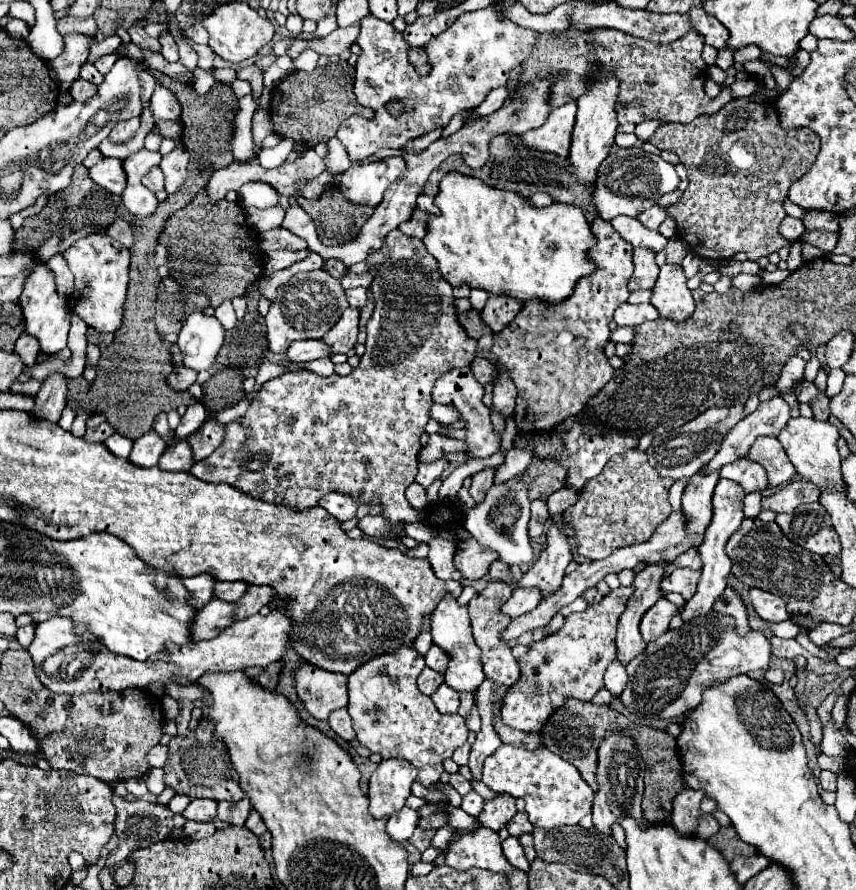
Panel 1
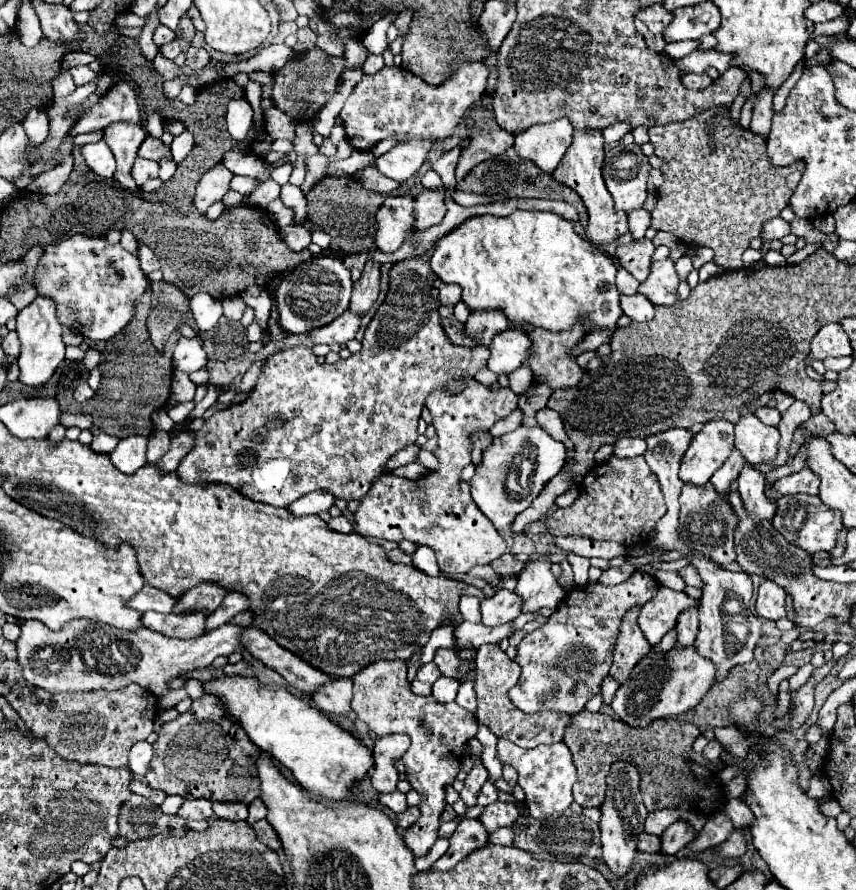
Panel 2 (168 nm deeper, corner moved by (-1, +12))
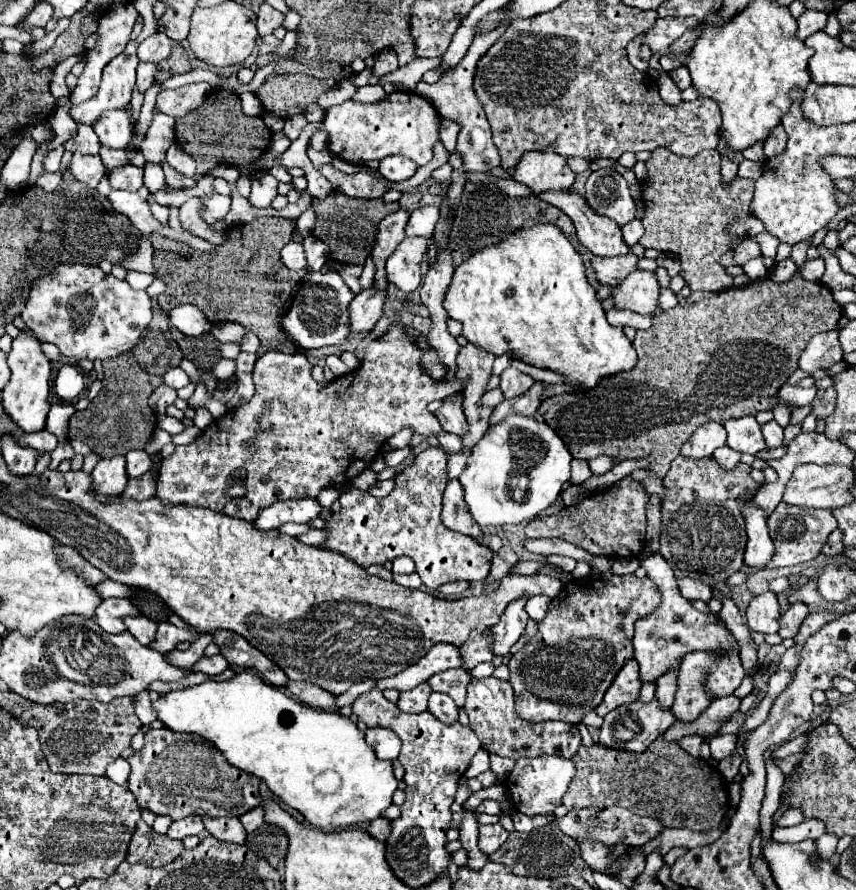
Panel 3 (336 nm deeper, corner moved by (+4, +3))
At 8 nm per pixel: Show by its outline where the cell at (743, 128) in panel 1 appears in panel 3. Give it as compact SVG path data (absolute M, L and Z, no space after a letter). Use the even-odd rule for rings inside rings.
M657 147L651 153L651 159L647 161L649 177L643 185L643 201L645 201L645 217L641 219L645 227L645 235L639 239L639 243L645 249L659 249L663 253L673 253L681 261L683 277L689 283L693 291L725 291L733 287L733 275L727 273L727 269L721 265L721 257L735 249L735 243L741 241L739 235L729 231L729 225L739 221L741 217L751 215L749 207L753 203L755 193L755 181L753 179L741 179L735 177L731 183L723 183L721 177L721 165L719 165L719 153L715 149L701 151L695 157L679 157L667 147Z

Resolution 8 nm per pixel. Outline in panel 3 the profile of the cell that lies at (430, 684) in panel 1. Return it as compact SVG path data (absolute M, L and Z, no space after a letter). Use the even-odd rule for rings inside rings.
M421 683L417 685L415 689L409 689L409 691L403 691L399 695L399 709L405 711L405 713L423 713L427 709L427 699L431 695L431 687L429 683Z

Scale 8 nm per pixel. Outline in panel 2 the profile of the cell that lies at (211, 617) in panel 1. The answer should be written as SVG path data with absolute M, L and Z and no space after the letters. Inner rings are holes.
M144 612L142 626L148 630L166 634L170 638L196 638L204 632L206 616L202 612L192 612L184 616L176 614L158 614L158 612Z

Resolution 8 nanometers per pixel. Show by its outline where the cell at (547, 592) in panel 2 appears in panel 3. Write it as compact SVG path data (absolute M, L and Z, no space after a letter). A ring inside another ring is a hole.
M519 597L509 603L509 607L503 611L501 621L491 627L491 633L495 635L493 653L495 655L509 655L511 645L521 637L525 631L525 625L529 621L529 615L525 611L525 603L529 597Z

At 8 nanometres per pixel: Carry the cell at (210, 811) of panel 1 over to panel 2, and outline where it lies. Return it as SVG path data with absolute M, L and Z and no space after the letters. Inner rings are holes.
M186 800L178 810L178 816L184 820L208 820L212 818L212 802L210 800Z

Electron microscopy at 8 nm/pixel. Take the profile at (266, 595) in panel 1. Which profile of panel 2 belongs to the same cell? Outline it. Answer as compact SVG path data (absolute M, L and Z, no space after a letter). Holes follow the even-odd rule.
M228 592L224 596L224 600L220 602L218 610L214 610L208 618L206 618L206 630L216 630L218 626L226 624L232 616L236 616L238 612L246 610L248 606L248 598L244 594L236 594L236 592Z

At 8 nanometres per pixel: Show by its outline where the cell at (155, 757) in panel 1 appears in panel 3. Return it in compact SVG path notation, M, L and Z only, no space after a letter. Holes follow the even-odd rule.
M119 757L117 761L113 761L109 767L107 767L107 773L109 779L113 779L115 783L123 785L123 787L129 787L129 773L131 773L131 765L127 759Z

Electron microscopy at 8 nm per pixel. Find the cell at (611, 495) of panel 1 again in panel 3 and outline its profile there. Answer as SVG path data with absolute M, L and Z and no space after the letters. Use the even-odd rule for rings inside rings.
M625 475L613 487L593 491L577 505L565 507L549 517L535 517L525 527L525 535L529 539L539 537L559 537L565 539L589 553L605 555L611 559L619 557L637 557L645 547L645 531L647 531L647 517L645 509L649 505L649 495L639 481Z

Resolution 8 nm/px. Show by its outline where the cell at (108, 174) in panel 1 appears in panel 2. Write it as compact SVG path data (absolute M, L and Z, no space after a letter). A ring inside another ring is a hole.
M104 140L82 146L82 156L94 174L98 174L102 178L112 178L112 174L116 170L116 162L114 162L114 154L110 152L110 148L106 146Z

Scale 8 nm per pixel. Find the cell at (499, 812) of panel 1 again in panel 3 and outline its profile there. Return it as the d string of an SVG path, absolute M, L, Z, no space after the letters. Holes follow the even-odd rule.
M495 823L495 825L479 825L479 849L487 855L495 853L501 843L505 843L507 839L507 831L503 829L501 823Z

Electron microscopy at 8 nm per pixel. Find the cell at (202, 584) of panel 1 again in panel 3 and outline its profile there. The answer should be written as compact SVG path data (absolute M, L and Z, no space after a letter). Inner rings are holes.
M105 599L101 607L97 607L97 623L107 633L123 633L123 619L129 615L141 615L141 611L135 603L131 603L131 599Z

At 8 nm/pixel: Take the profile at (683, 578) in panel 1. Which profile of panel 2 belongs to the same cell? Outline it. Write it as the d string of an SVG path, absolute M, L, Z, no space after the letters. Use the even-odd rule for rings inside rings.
M692 564L686 566L686 568L682 568L682 570L680 570L680 576L682 576L682 580L686 582L686 586L698 586L698 588L702 588L702 578L700 578L698 570L696 570Z

